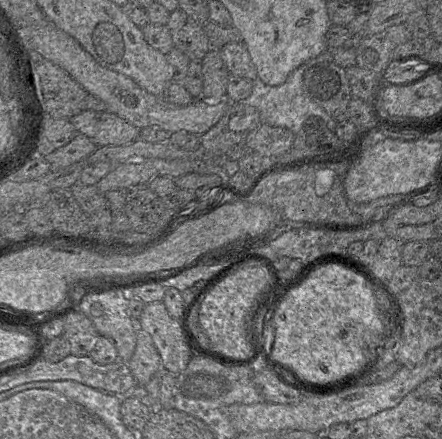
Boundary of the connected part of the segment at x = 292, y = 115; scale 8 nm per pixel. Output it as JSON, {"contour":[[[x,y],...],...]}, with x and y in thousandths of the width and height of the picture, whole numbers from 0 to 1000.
{"contour":[[[740,114],[683,146],[652,173],[640,191],[629,196],[602,194],[581,175],[570,187],[570,212],[557,232],[579,246],[590,282],[649,292],[670,308],[697,267],[719,264],[733,273],[749,298],[756,298],[762,278],[724,239],[695,219],[688,207],[686,173],[690,162],[733,139],[753,139],[749,116]]]}

